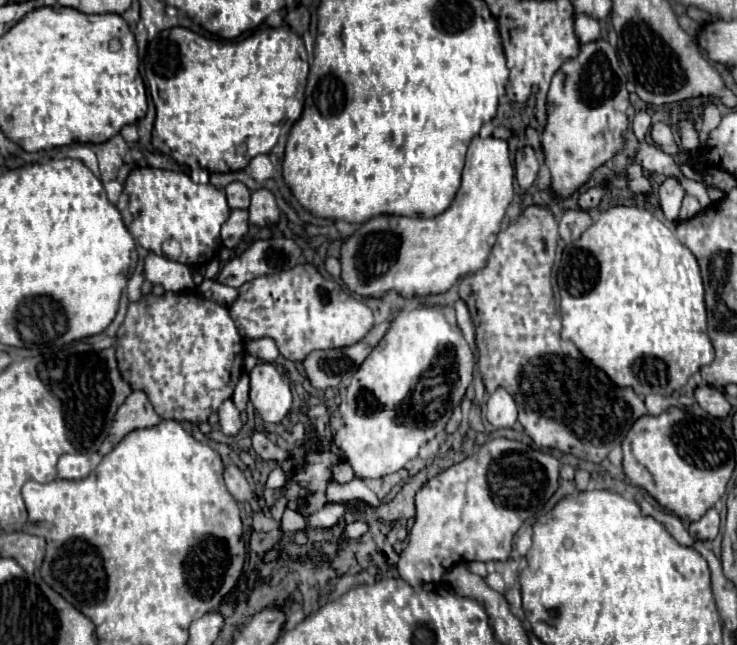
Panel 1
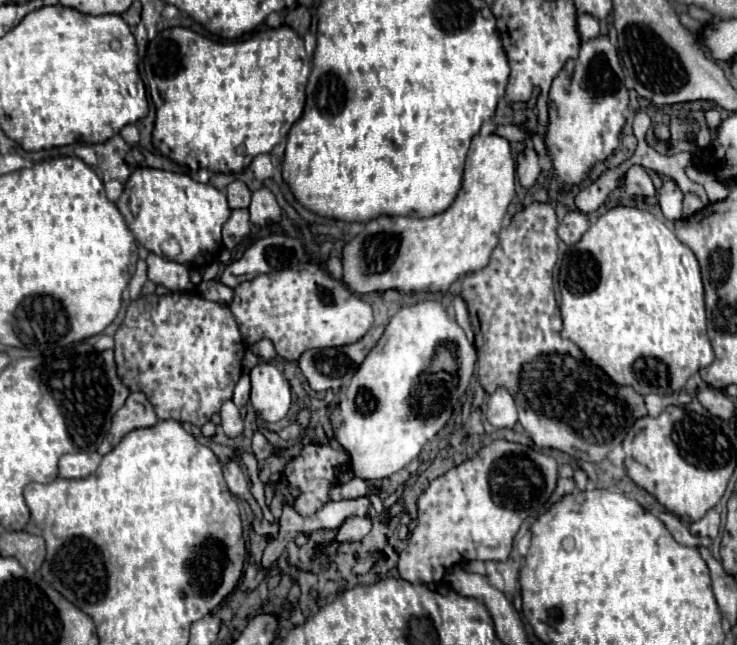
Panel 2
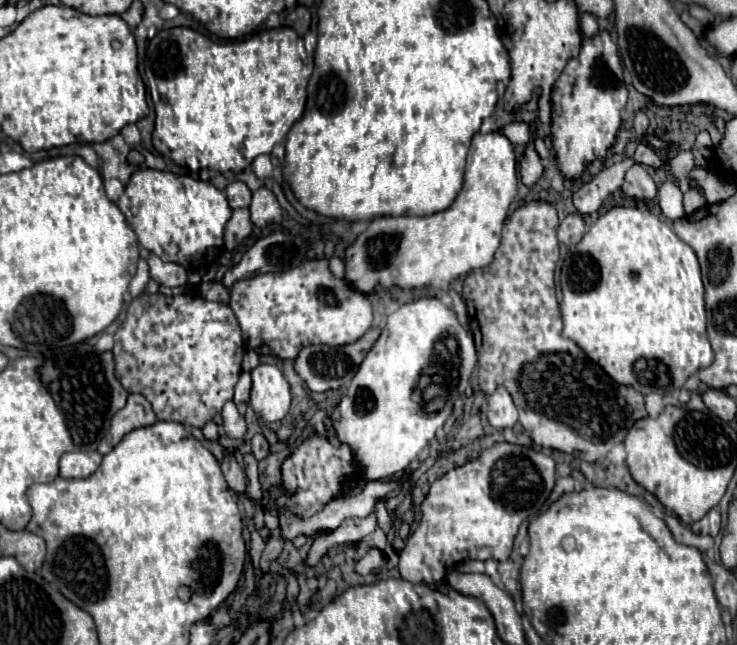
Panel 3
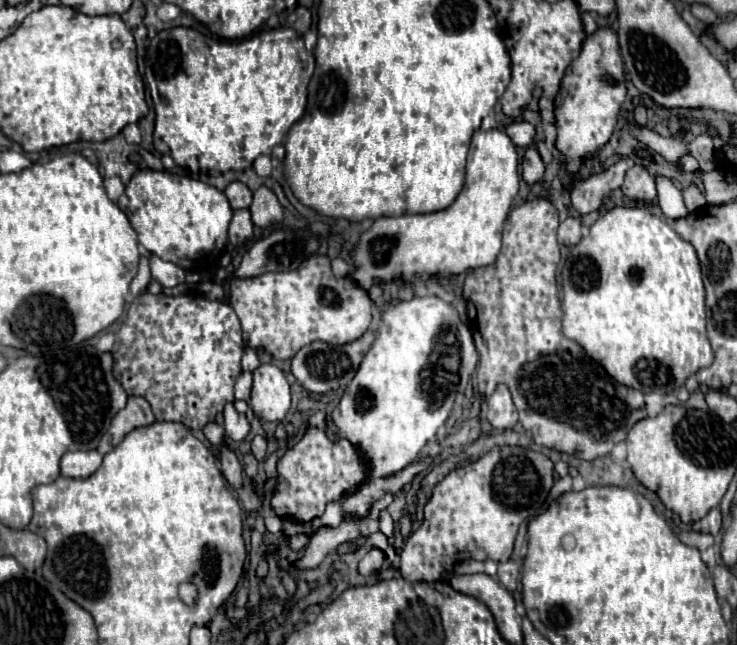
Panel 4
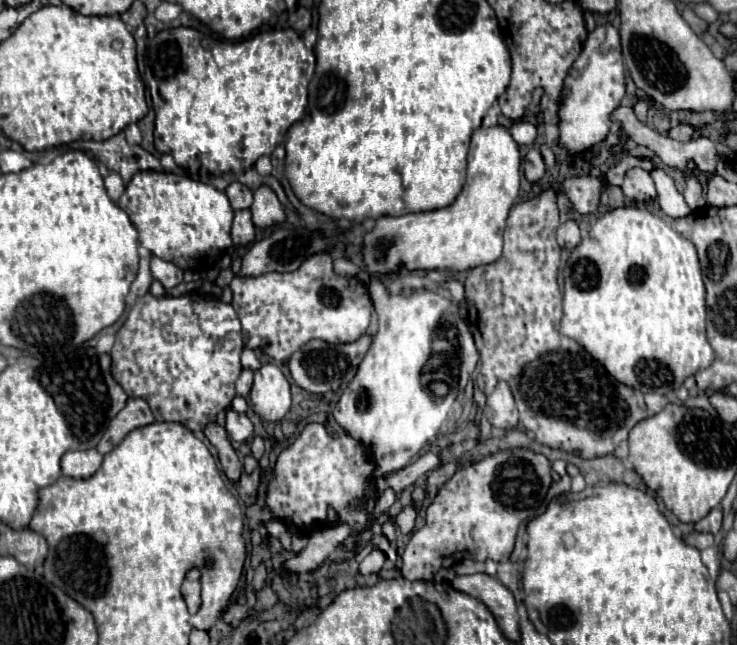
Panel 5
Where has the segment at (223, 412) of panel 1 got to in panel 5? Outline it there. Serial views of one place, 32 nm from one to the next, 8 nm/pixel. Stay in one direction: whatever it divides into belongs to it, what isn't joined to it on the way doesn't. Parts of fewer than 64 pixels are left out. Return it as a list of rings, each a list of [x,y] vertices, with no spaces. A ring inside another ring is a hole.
[[[230,406],[226,408],[226,432],[228,432],[230,440],[244,442],[252,436],[252,430],[254,430],[254,426],[246,414],[238,414]]]

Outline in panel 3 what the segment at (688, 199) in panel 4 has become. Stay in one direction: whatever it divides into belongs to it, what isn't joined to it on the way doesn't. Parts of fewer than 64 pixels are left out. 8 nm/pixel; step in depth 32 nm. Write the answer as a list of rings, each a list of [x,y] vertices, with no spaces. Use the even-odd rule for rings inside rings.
[[[688,190],[684,194],[684,210],[686,210],[686,216],[690,216],[692,212],[696,212],[698,208],[702,208],[706,204],[706,200],[700,196],[698,190]]]

